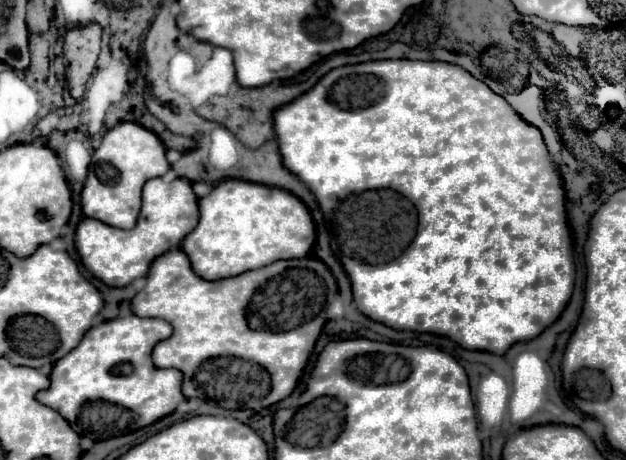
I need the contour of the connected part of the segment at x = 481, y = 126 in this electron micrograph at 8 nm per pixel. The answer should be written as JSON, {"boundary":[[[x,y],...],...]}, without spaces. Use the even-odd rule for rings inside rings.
{"boundary":[[[373,60],[355,66],[341,66],[325,74],[317,86],[301,98],[281,106],[273,118],[283,164],[311,188],[325,220],[337,230],[341,244],[339,260],[351,278],[353,302],[359,312],[395,330],[449,336],[467,350],[485,350],[497,356],[503,356],[517,342],[537,338],[563,314],[573,292],[575,266],[567,222],[567,194],[561,174],[549,156],[541,130],[525,122],[503,96],[495,94],[467,70],[447,62],[421,60]]]}

